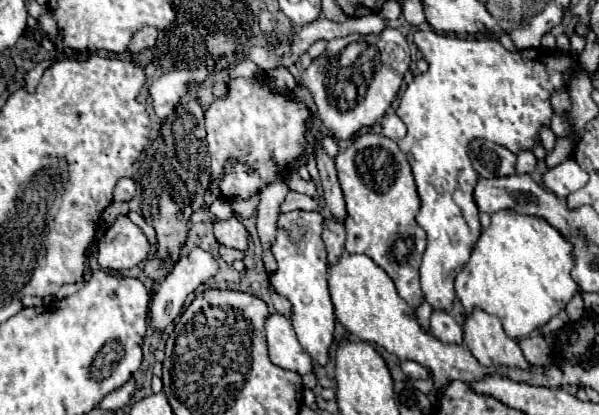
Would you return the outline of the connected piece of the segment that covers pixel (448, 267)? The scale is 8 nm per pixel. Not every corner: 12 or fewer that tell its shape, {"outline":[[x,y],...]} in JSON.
{"outline":[[416,30],[396,112],[422,200],[432,308],[480,238],[468,142],[540,144],[558,48]]}

